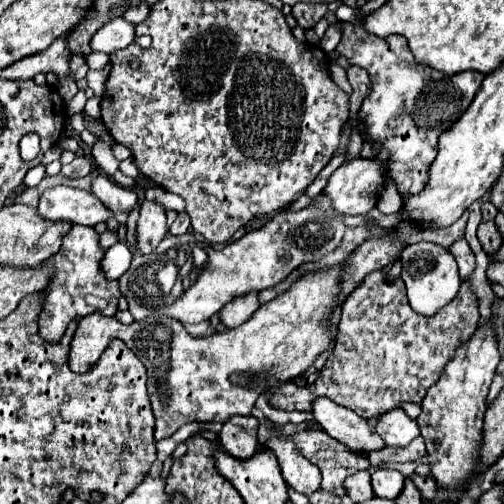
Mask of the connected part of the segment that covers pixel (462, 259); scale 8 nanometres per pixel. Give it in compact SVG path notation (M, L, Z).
M460 238L460 240L456 240L448 250L450 250L450 254L454 256L454 260L458 262L460 278L466 280L466 278L472 274L472 270L474 270L474 254L472 254L468 242L466 242L464 238Z

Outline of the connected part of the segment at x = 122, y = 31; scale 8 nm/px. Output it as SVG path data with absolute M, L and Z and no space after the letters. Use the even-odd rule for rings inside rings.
M114 18L110 24L102 26L94 34L90 46L92 46L94 52L112 54L112 52L116 52L120 48L130 46L134 40L136 40L136 36L134 36L134 24L126 22L124 18Z

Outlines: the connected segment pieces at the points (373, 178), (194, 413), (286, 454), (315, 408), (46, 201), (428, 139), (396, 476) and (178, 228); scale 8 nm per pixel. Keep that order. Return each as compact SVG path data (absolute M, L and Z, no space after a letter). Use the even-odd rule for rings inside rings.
M354 158L344 162L344 166L330 176L324 194L328 194L336 210L342 214L368 214L376 206L386 178L388 172L382 168L380 160Z
M336 266L300 278L286 294L260 306L242 326L208 338L190 336L182 324L170 320L170 316L150 314L140 322L136 320L124 326L116 318L92 312L78 322L70 342L70 370L78 374L88 372L114 338L122 340L138 360L142 360L148 372L148 396L156 416L156 440L170 438L188 422L226 422L236 414L250 416L256 398L266 386L288 382L306 372L316 356L328 348L328 322L334 316L332 304L340 292L340 270L342 266ZM232 372L254 372L258 378L266 378L266 382L260 380L252 390L238 388L230 384Z
M274 436L266 444L260 444L260 448L272 450L276 454L282 468L282 476L290 484L290 488L306 496L310 496L320 488L320 480L322 480L320 470L310 460L306 460L298 452L298 448L294 448L292 440Z
M316 398L312 404L312 414L326 434L354 452L372 452L386 446L386 442L370 428L368 420L358 418L358 414L328 398Z
M70 186L44 190L38 202L38 214L44 220L64 220L82 226L96 226L112 218L112 212L94 194Z
M342 24L342 30L344 32L342 32L342 40L338 44L338 52L342 56L346 56L350 60L350 64L366 68L370 72L370 80L372 80L372 92L360 108L360 118L364 122L366 136L390 152L388 170L390 170L390 178L394 180L398 192L400 194L420 192L428 180L428 168L430 168L434 156L438 154L438 136L444 130L448 130L462 116L462 112L470 106L470 102L474 100L474 96L482 84L482 74L460 72L454 76L446 76L444 72L418 64L402 36L378 38L378 36L366 32L366 28L358 28L358 24Z
M378 468L372 472L372 488L378 498L398 498L402 492L404 476L398 470L390 468Z
M180 212L178 218L174 220L174 224L170 226L170 234L172 234L172 236L186 234L188 228L190 228L190 216L186 216L186 212Z

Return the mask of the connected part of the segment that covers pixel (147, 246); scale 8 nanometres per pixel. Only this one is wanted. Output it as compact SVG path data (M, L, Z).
M144 200L136 222L136 246L142 254L150 254L166 236L166 212L160 204Z

